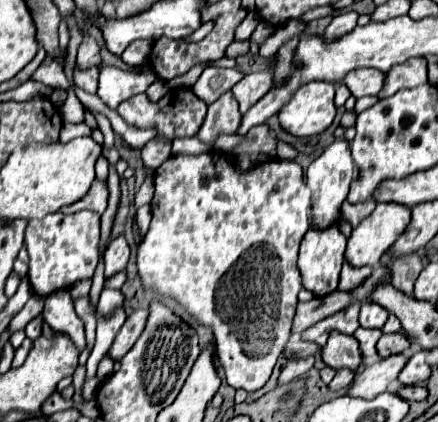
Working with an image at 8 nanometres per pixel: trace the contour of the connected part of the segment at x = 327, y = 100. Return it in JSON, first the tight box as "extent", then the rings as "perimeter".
{"extent":[278,81,336,137],"perimeter":[[[312,81],[302,85],[278,115],[282,127],[292,135],[310,137],[322,133],[336,115],[334,83]]]}

